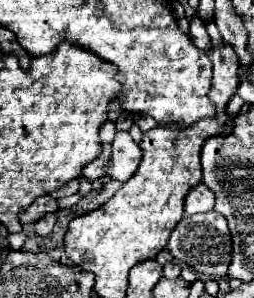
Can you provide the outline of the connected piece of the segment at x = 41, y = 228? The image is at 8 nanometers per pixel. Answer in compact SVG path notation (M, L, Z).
M47 213L39 221L35 221L35 233L45 237L53 231L53 225L55 225L55 213Z

